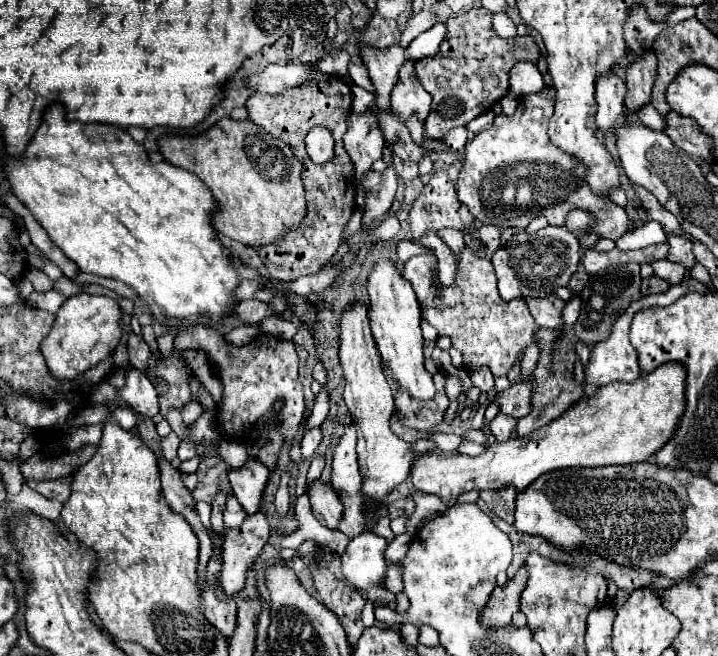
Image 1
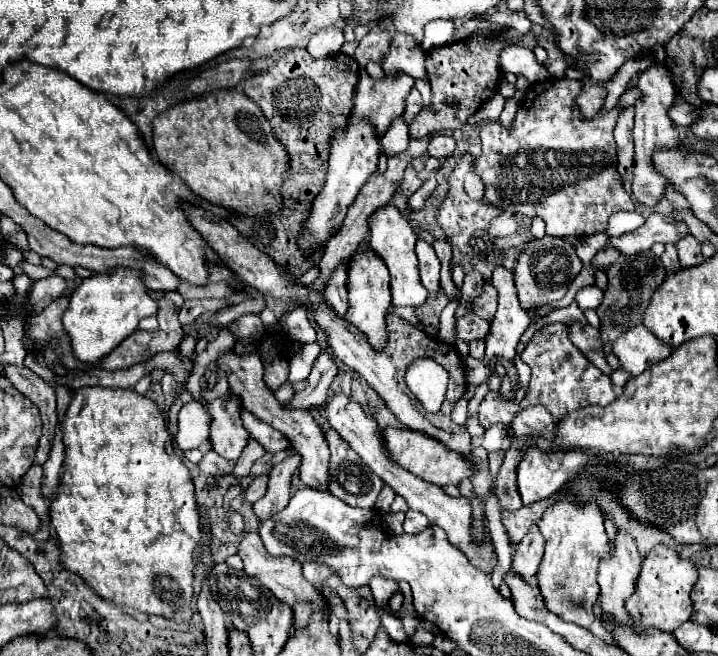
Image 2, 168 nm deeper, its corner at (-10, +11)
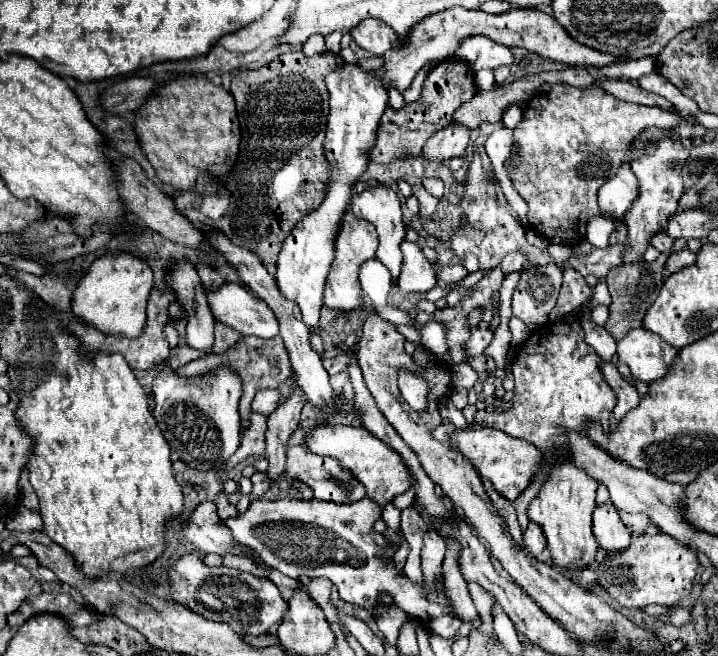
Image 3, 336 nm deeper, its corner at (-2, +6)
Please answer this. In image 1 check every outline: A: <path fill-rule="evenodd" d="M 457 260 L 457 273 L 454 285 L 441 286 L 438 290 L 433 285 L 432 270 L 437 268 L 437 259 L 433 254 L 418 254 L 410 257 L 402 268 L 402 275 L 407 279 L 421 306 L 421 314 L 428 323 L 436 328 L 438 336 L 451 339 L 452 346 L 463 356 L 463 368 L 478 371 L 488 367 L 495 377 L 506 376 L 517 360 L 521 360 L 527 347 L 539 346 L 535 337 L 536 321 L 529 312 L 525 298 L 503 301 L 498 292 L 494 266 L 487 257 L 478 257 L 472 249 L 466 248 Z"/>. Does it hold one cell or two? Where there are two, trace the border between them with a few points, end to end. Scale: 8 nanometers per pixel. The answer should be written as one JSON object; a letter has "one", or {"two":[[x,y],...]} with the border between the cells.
{"A":"one"}

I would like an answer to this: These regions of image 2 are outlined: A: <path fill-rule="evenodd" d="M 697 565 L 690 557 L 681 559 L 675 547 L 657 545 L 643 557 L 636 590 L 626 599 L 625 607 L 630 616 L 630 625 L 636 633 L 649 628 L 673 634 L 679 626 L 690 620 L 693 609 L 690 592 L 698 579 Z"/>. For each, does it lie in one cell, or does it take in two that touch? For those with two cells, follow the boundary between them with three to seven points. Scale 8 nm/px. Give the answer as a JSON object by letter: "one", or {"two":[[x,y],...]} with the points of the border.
{"A":"one"}

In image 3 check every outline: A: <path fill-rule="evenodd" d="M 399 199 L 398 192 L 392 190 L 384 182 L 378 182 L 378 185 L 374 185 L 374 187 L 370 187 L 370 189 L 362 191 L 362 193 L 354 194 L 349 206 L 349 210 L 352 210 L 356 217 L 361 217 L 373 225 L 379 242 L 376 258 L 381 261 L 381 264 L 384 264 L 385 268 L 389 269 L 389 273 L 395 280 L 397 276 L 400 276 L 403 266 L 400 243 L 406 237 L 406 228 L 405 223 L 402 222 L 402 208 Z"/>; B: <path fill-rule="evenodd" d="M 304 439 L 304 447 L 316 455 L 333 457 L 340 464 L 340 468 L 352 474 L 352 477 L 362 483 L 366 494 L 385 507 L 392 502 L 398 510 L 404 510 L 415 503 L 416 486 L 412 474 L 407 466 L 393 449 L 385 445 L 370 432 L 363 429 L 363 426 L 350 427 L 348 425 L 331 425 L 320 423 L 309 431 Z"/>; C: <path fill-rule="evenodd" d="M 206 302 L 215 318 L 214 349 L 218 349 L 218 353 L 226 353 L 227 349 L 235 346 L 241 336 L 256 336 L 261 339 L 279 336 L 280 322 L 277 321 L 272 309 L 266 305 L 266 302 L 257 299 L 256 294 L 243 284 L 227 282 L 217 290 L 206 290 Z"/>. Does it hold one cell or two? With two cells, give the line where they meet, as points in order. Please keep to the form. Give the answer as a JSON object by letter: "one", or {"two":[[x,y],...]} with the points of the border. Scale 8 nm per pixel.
{"A":"one","B":{"two":[[413,485],[404,492],[397,494],[390,501]]},"C":{"two":[[215,320],[220,320],[234,328],[241,335]]}}

